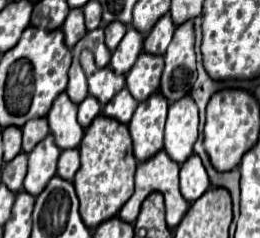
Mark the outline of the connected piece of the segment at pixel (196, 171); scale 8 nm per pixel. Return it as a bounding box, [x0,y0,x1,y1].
[181,155,209,203]

